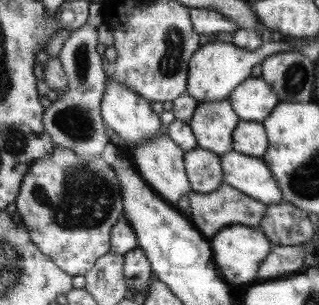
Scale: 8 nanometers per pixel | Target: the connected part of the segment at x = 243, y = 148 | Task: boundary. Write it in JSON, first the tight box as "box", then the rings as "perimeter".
{"box":[233,122,268,158],"perimeter":[[[238,122],[233,130],[233,151],[260,158],[268,146],[264,129],[260,122]]]}

